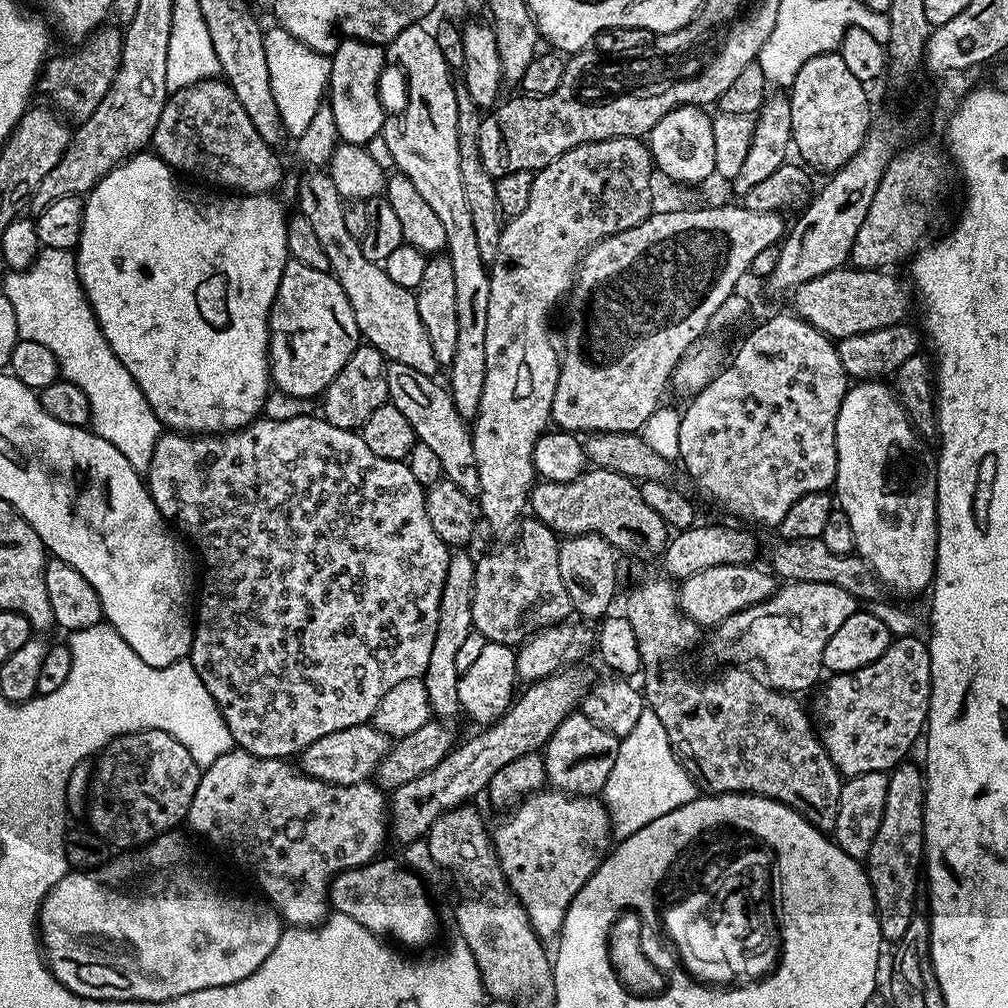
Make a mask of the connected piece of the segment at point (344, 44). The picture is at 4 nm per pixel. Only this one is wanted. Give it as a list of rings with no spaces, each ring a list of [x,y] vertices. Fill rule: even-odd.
[[[344,38],[331,53],[332,69],[328,79],[327,103],[334,112],[339,139],[346,144],[368,145],[371,139],[385,131],[384,104],[380,101],[380,75],[384,72],[386,52],[369,40]]]

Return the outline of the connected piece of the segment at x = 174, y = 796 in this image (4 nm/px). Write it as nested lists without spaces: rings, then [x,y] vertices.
[[[145,728],[142,732],[128,732],[125,736],[117,736],[116,739],[110,741],[106,747],[99,753],[96,768],[90,772],[90,791],[86,797],[86,809],[88,808],[87,827],[104,839],[105,843],[113,849],[117,848],[136,848],[147,846],[160,836],[171,833],[175,824],[183,825],[185,823],[188,811],[190,810],[190,802],[194,798],[194,790],[198,790],[198,782],[200,781],[201,769],[194,762],[194,758],[190,754],[190,750],[186,746],[182,746],[182,742],[178,742],[170,734],[166,734],[157,728]]]

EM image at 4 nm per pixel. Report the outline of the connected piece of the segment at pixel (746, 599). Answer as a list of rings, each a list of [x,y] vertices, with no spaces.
[[[751,563],[718,565],[690,574],[689,577],[681,579],[678,584],[680,609],[695,624],[715,626],[728,618],[730,614],[736,614],[750,606],[760,604],[776,591],[778,580],[771,571],[763,572],[762,569],[756,567]]]

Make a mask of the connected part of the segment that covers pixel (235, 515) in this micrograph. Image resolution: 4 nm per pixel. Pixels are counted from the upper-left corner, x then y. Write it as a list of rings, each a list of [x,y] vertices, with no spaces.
[[[319,415],[316,416],[288,416],[285,420],[264,420],[257,418],[244,428],[236,432],[222,432],[219,434],[189,434],[187,432],[165,431],[154,446],[154,458],[150,458],[150,466],[146,473],[146,489],[152,501],[156,503],[156,509],[163,514],[165,520],[169,521],[171,527],[177,533],[186,535],[192,539],[191,547],[200,551],[200,556],[204,559],[204,581],[198,584],[198,599],[194,604],[194,631],[192,632],[192,651],[190,662],[202,678],[210,698],[218,706],[222,718],[232,735],[232,744],[237,749],[249,752],[255,756],[261,756],[267,760],[278,760],[281,758],[292,758],[304,751],[306,746],[318,742],[318,738],[326,738],[326,734],[334,734],[338,730],[346,730],[350,726],[367,724],[375,717],[376,708],[382,702],[382,698],[398,682],[407,680],[419,680],[428,669],[430,662],[430,650],[434,650],[434,634],[438,630],[438,610],[440,609],[440,599],[442,598],[442,586],[444,585],[444,570],[446,567],[446,557],[449,555],[450,548],[434,534],[434,526],[430,526],[430,518],[426,514],[426,502],[424,494],[425,485],[420,484],[410,474],[407,463],[402,460],[391,460],[390,458],[378,458],[370,446],[366,446],[363,435],[356,430],[342,430],[338,426],[330,426]]]

